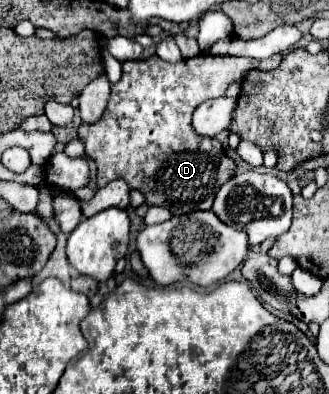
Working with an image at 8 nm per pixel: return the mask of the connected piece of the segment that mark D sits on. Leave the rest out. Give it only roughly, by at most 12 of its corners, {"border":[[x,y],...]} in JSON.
{"border":[[266,60],[124,62],[78,128],[96,188],[210,210],[236,162],[192,112]]}

